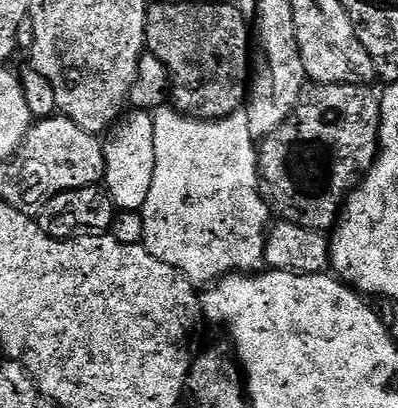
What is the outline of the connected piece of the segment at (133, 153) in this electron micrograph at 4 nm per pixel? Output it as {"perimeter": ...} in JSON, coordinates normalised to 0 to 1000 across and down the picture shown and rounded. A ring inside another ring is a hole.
{"perimeter":[[[332,267],[302,287],[276,316],[274,338],[261,341],[261,449],[302,517],[352,517],[372,485],[389,409],[387,321],[387,282],[377,272]]]}

